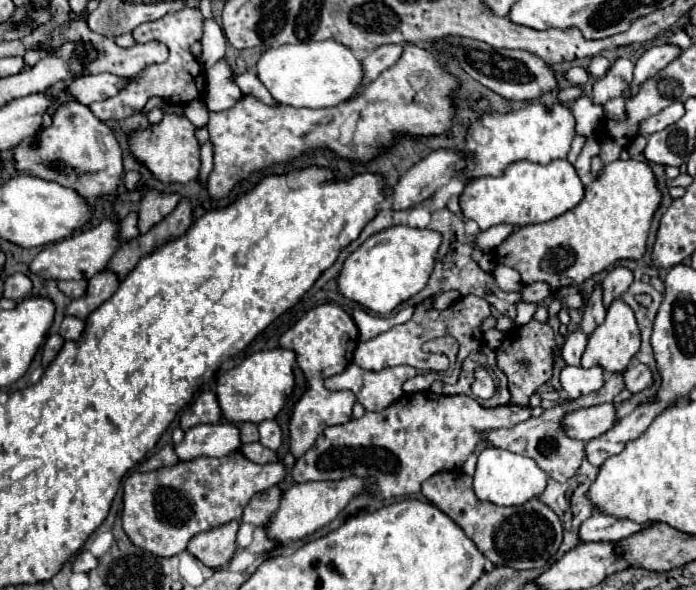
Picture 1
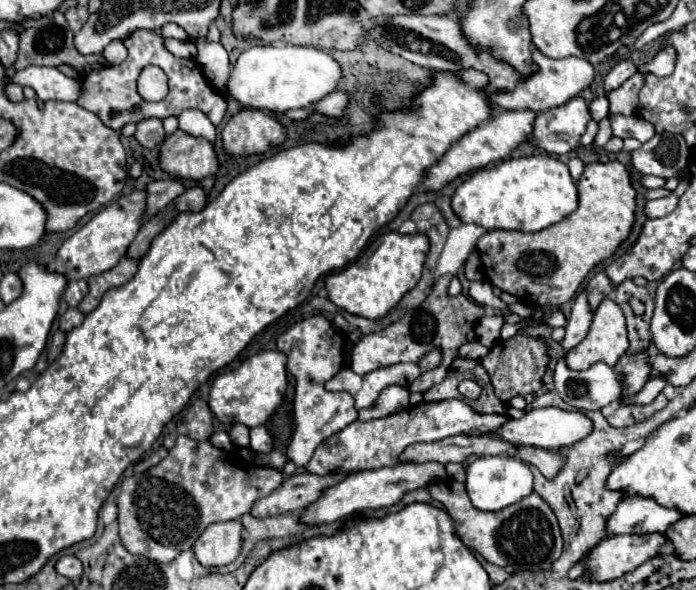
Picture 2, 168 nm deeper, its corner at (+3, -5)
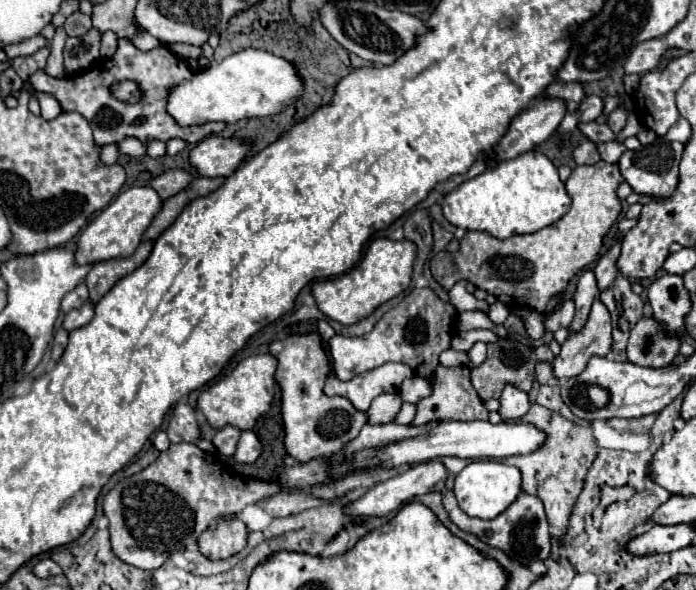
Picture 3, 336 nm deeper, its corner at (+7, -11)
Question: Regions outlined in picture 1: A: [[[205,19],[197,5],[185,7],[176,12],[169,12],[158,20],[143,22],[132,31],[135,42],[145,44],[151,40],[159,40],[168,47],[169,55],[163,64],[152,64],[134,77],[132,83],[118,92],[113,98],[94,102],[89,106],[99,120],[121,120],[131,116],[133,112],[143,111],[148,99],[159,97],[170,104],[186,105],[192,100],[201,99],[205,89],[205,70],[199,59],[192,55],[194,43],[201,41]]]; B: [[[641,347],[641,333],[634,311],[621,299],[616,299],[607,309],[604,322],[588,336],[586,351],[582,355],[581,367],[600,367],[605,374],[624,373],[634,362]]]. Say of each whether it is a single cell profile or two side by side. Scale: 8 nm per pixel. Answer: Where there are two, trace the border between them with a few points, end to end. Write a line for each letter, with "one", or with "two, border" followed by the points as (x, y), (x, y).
A: one
B: one

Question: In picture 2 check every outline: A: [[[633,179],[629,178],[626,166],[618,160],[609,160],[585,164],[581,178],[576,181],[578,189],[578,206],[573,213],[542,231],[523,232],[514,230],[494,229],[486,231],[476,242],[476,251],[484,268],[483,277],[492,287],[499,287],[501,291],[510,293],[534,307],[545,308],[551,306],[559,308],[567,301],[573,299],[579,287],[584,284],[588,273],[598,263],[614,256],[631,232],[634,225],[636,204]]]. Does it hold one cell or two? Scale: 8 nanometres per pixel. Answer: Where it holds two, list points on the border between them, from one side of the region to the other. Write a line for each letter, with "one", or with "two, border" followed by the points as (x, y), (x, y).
A: one

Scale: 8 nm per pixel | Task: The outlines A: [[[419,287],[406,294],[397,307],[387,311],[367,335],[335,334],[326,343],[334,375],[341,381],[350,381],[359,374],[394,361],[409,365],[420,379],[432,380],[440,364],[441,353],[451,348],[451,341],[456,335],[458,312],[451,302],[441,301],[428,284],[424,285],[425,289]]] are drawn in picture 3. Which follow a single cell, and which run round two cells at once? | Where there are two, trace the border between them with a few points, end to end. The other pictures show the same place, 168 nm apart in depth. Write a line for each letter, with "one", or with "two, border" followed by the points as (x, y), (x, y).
A: one

